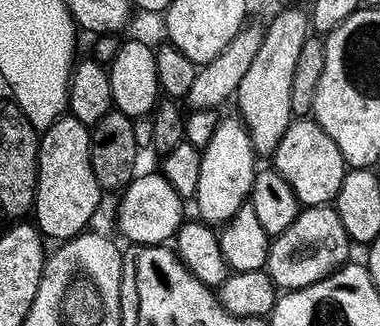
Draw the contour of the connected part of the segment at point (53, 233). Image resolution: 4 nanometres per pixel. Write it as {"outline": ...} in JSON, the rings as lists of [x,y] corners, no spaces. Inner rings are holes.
{"outline":[[[71,116],[57,118],[38,140],[38,187],[33,221],[47,239],[65,240],[83,233],[94,218],[104,191],[98,186],[90,159],[91,127]]]}

